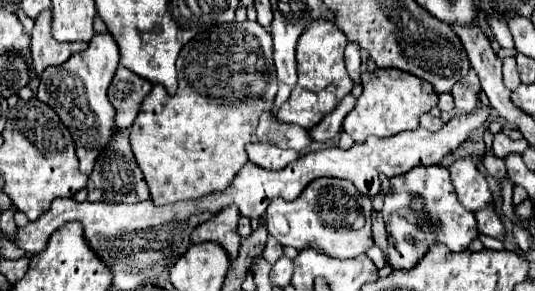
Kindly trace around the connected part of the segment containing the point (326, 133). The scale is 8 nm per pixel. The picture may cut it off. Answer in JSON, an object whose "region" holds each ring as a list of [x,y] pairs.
{"region":[[[347,95],[339,107],[335,111],[331,111],[331,115],[327,115],[319,125],[315,125],[311,131],[309,131],[309,137],[317,143],[325,143],[325,141],[331,141],[335,139],[335,135],[341,131],[341,123],[345,119],[345,115],[353,109],[355,105],[355,99],[351,95]]]}

